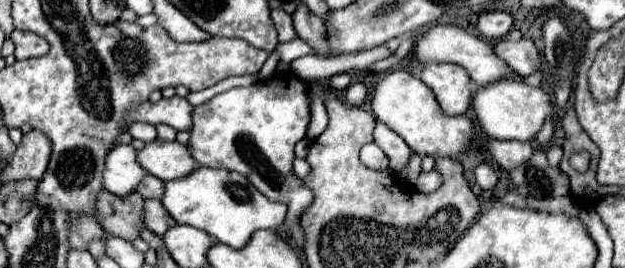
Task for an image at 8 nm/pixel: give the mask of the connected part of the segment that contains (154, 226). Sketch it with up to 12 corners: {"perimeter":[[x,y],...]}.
{"perimeter":[[145,200],[145,226],[163,236],[177,222],[161,200]]}

